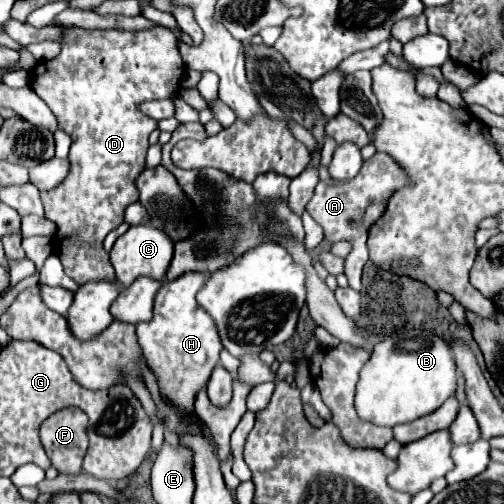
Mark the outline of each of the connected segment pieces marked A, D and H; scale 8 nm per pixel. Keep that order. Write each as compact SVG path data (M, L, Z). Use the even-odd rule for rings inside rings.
M376 152L370 160L364 162L360 176L356 176L356 180L350 180L348 184L340 184L334 182L334 186L328 186L320 180L320 184L314 190L314 196L310 198L306 210L310 212L310 216L324 228L324 240L328 244L340 242L340 240L350 240L354 244L352 252L346 256L346 268L344 274L350 282L350 288L360 290L362 288L362 268L368 260L368 250L366 250L366 232L360 226L360 220L364 216L364 210L370 204L382 202L386 204L386 200L390 200L394 196L394 192L402 190L404 186L410 184L410 178L406 174L406 170L388 154L384 152Z
M8 20L4 24L4 32L23 47L49 40L47 36L64 36L62 52L54 60L38 62L36 68L32 68L32 90L54 112L60 130L64 130L72 138L68 156L70 172L60 186L42 192L42 200L46 218L54 220L58 226L56 242L60 246L60 260L68 276L72 276L72 280L76 280L78 284L86 284L88 280L98 278L112 280L114 268L102 248L102 240L110 230L124 222L126 206L138 200L136 178L144 164L148 136L152 130L156 130L156 120L140 114L138 104L144 100L170 98L174 92L178 92L180 80L184 76L184 60L178 50L180 42L166 26L154 26L148 30L60 30L54 26L46 26L36 30L30 24Z
M186 272L180 278L166 282L156 294L154 318L136 324L138 344L150 370L156 374L160 392L182 410L194 410L196 392L206 386L212 368L218 364L222 342L212 316L198 306L196 294L206 284L204 272Z

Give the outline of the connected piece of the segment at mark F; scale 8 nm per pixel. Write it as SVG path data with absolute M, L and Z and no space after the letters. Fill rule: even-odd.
M66 408L60 410L56 414L52 414L40 428L40 438L42 444L46 448L46 454L52 462L52 466L56 466L58 474L68 474L68 476L76 476L82 472L82 458L86 454L86 416L80 408Z

